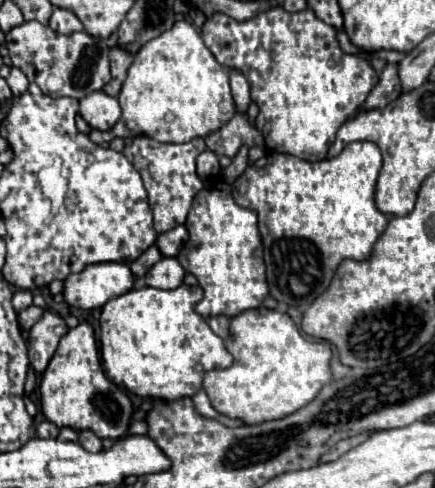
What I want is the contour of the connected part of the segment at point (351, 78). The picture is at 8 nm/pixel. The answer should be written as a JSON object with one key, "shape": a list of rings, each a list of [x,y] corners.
{"shape":[[[278,6],[260,12],[246,22],[238,22],[226,14],[216,12],[202,26],[202,40],[222,66],[236,68],[248,78],[250,96],[260,110],[256,128],[262,132],[266,148],[292,154],[308,162],[320,162],[326,158],[336,130],[358,112],[358,108],[366,102],[366,96],[378,82],[378,74],[370,66],[370,62],[360,56],[342,52],[336,40],[334,26],[322,22],[312,10],[290,14]]]}

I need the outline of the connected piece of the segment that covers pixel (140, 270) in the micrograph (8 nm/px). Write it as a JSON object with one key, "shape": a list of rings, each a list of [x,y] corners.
{"shape":[[[150,246],[138,260],[130,262],[130,270],[132,270],[132,276],[134,278],[142,278],[158,260],[162,258],[162,254],[158,252],[156,246]]]}

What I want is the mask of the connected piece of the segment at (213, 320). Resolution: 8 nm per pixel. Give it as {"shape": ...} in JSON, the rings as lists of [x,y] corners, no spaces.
{"shape":[[[210,316],[210,318],[208,318],[208,326],[210,326],[212,332],[218,334],[222,340],[228,338],[228,324],[230,324],[230,318],[228,318],[228,316]]]}

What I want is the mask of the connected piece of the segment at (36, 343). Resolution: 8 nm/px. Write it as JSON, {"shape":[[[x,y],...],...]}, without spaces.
{"shape":[[[44,312],[44,316],[32,326],[28,338],[28,356],[30,364],[38,374],[46,370],[50,356],[56,352],[58,342],[66,332],[68,332],[66,322],[62,320],[62,316],[54,312]]]}

